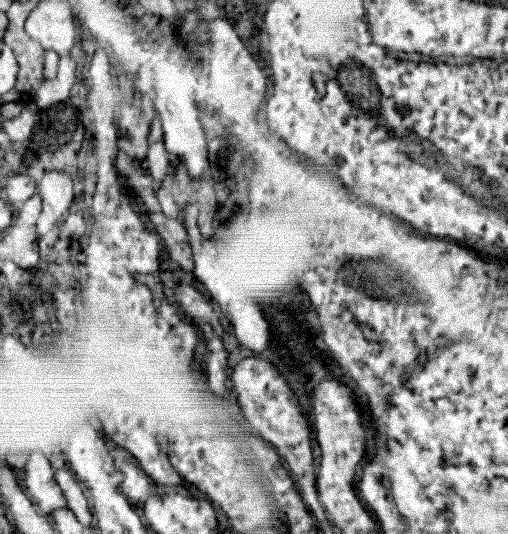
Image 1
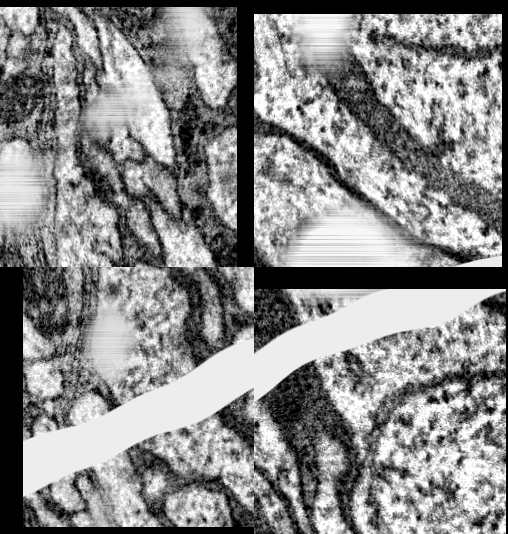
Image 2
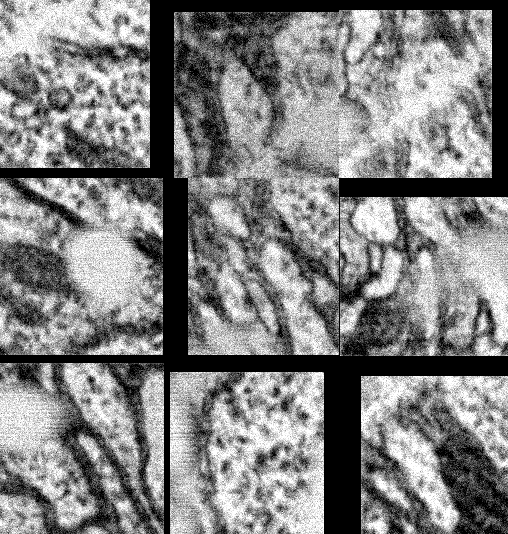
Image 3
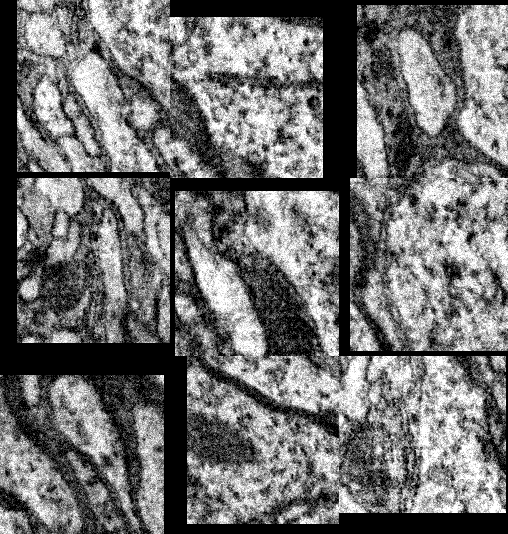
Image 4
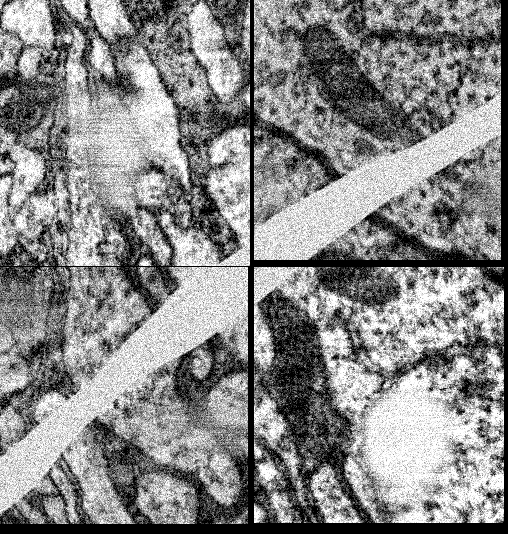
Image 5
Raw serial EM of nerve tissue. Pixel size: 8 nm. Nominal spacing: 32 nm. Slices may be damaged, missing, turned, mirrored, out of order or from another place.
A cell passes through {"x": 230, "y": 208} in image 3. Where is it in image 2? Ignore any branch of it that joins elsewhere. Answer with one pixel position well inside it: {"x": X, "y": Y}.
{"x": 44, "y": 381}

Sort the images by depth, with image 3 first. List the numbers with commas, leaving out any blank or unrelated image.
3, 1, 4, 2, 5

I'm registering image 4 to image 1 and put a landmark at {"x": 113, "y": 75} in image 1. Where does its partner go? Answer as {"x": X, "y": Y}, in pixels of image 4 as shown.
{"x": 122, "y": 233}

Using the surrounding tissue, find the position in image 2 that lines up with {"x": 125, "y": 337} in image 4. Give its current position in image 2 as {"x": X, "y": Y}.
{"x": 77, "y": 147}

